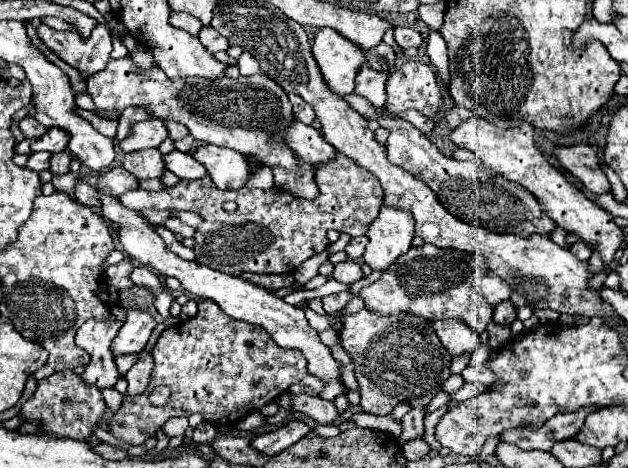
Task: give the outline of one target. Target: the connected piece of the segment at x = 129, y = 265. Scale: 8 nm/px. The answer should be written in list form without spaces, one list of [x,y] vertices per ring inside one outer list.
[[[130,257],[122,259],[116,265],[110,265],[106,269],[106,283],[110,287],[114,287],[114,289],[130,289],[130,287],[134,287],[134,283],[130,279],[130,273],[134,271],[134,267],[136,265],[134,265],[134,261]]]

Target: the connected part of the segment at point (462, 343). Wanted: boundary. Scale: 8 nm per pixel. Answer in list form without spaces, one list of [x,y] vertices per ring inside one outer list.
[[[446,319],[446,321],[432,321],[430,323],[436,335],[440,337],[442,345],[452,353],[460,355],[464,351],[472,353],[478,345],[478,335],[474,329],[470,329],[464,321],[458,319]]]

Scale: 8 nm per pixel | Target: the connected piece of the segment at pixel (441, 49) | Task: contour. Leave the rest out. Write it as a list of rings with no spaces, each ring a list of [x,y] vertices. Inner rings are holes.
[[[430,29],[430,39],[428,39],[428,57],[432,61],[432,65],[436,67],[440,79],[444,85],[448,85],[448,49],[444,39],[440,37],[438,31]]]

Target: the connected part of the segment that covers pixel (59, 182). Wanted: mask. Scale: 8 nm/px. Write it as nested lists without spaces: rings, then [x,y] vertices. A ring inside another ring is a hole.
[[[66,173],[66,175],[54,175],[52,183],[56,187],[56,191],[64,191],[64,193],[70,193],[70,197],[74,197],[74,181],[78,179],[76,173]]]

